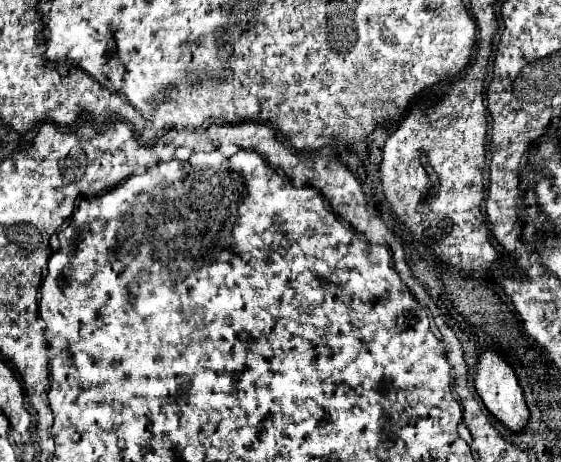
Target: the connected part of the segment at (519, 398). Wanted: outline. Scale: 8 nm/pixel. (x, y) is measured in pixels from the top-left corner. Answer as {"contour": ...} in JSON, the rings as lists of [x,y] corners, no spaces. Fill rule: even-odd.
{"contour":[[[495,348],[483,350],[477,360],[479,360],[477,362],[477,374],[475,374],[475,390],[477,390],[477,394],[481,396],[483,404],[487,406],[487,410],[497,420],[501,420],[509,430],[519,432],[527,424],[529,410],[527,410],[525,400],[523,400],[523,390],[519,386],[519,380],[515,376],[513,368],[501,358],[501,354]]]}

